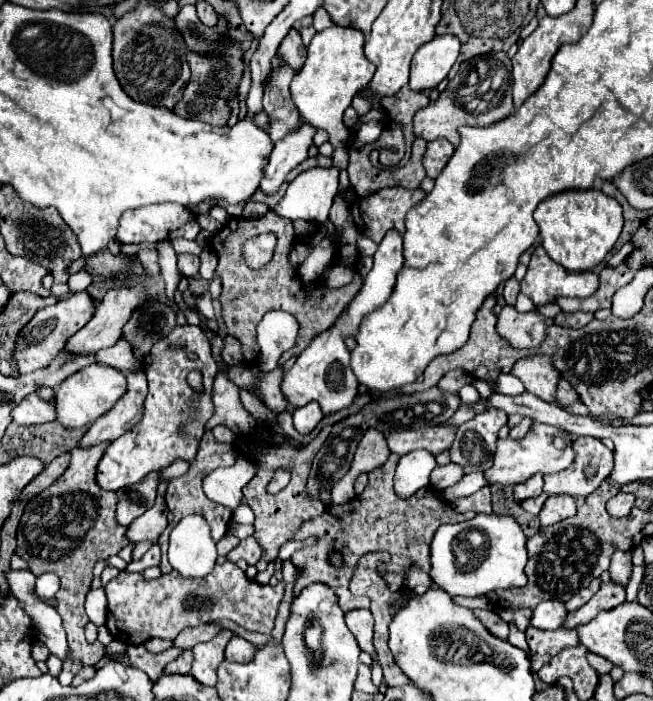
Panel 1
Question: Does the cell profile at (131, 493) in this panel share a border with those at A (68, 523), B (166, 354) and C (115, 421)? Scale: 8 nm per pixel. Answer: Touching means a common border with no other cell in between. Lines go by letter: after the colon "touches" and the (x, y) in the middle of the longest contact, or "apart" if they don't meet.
A: touches (115, 511)
B: touches (137, 481)
C: apart

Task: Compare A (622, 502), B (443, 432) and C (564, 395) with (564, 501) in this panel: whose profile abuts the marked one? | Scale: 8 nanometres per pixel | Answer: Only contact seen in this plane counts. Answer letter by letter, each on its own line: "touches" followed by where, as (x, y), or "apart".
A: apart
B: apart
C: apart

